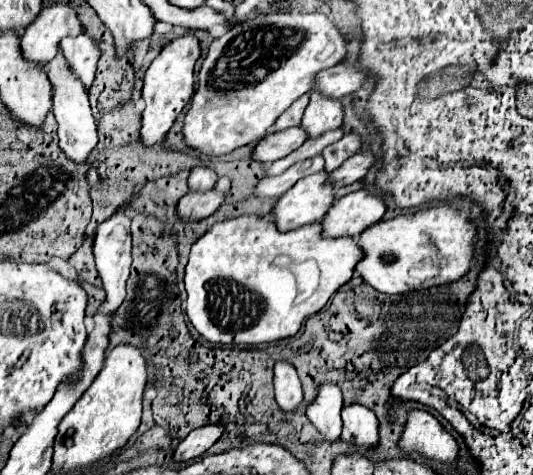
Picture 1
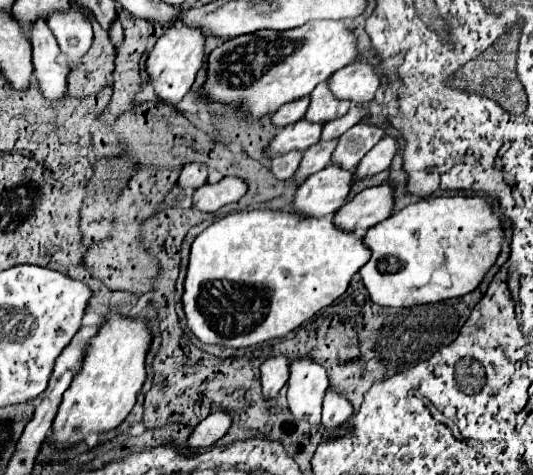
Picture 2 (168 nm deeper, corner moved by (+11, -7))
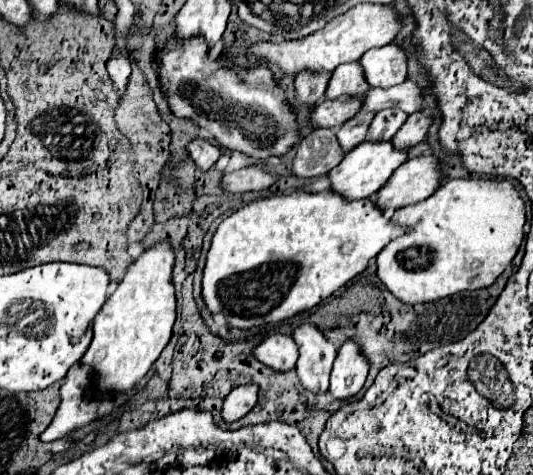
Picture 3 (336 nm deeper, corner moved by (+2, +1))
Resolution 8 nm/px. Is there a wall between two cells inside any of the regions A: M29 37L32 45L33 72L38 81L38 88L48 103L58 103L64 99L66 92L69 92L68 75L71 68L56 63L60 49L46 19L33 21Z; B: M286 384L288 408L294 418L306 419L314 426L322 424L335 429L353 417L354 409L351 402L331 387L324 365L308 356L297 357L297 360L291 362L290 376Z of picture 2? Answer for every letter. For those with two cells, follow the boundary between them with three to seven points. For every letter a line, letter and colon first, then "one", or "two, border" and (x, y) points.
A: one
B: two, border (329, 384), (323, 394), (321, 423)

